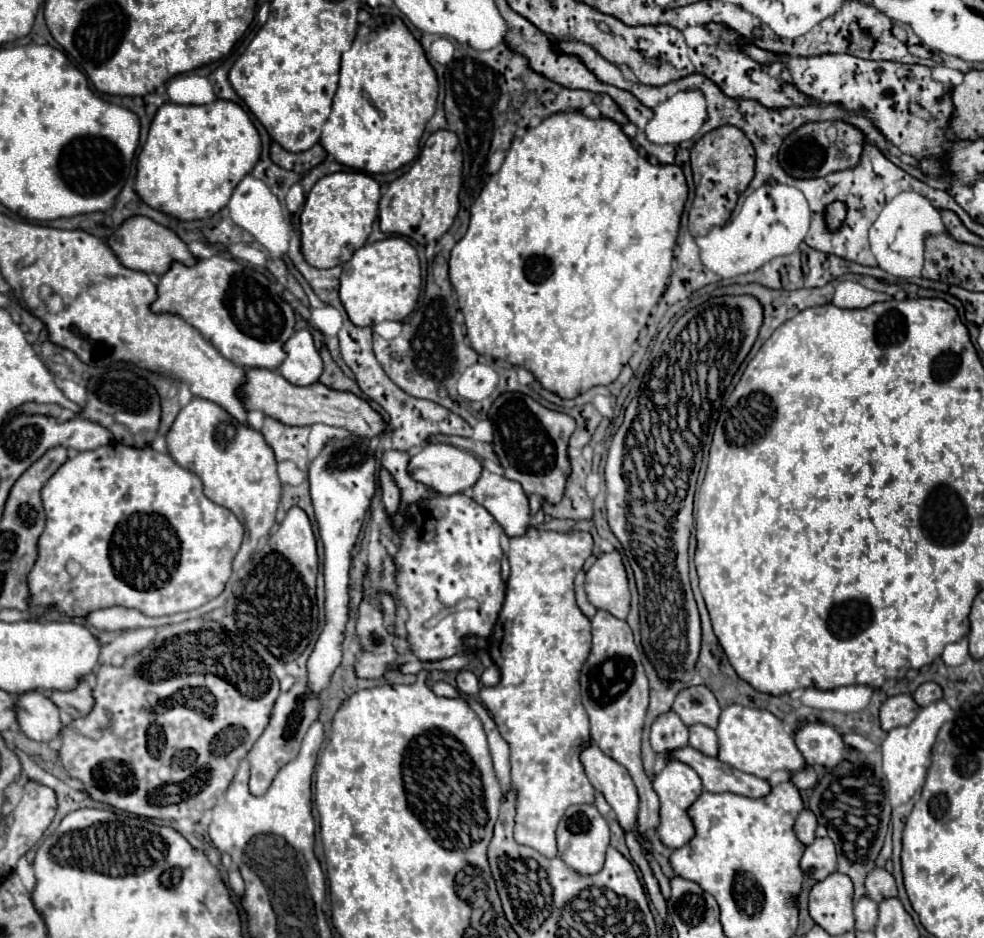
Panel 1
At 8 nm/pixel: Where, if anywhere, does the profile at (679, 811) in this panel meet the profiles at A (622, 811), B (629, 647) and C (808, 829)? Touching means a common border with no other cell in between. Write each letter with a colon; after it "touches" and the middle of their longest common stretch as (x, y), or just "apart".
A: apart
B: touches (658, 802)
C: apart

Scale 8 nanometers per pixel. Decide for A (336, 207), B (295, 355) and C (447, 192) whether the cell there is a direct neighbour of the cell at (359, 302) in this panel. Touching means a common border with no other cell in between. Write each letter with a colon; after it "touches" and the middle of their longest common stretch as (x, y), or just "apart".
A: touches (353, 253)
B: apart
C: touches (401, 236)

